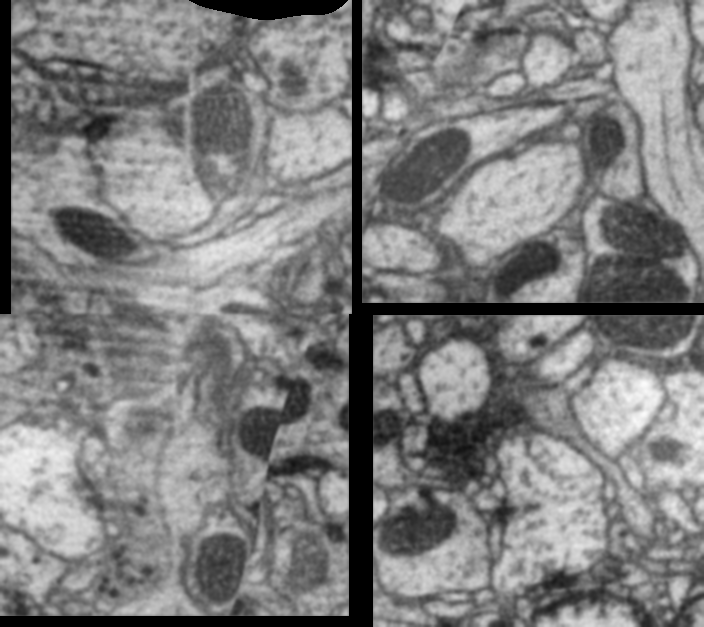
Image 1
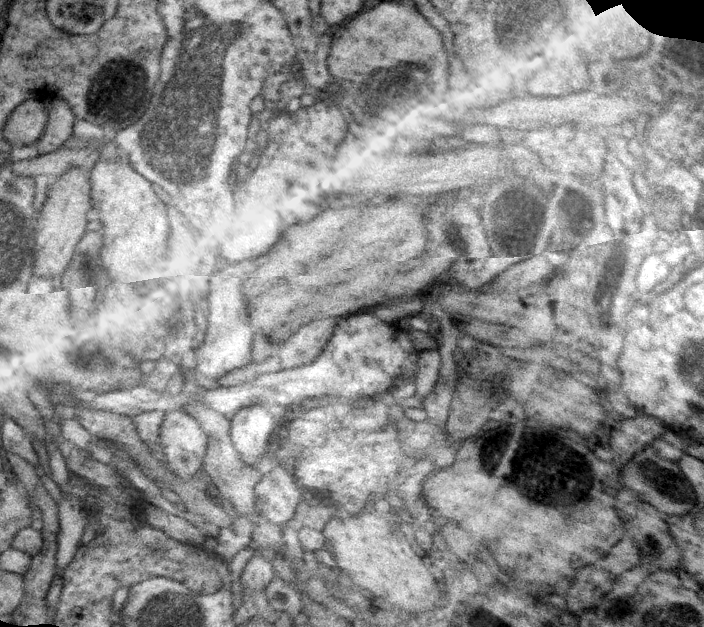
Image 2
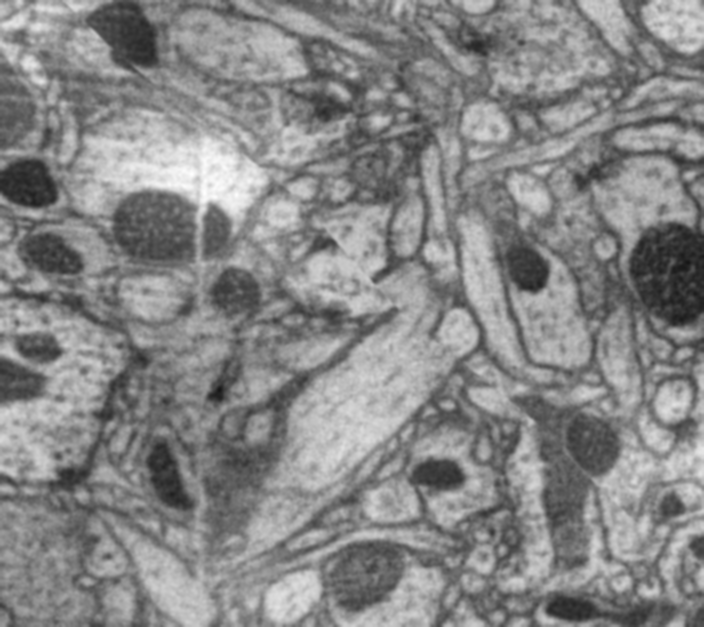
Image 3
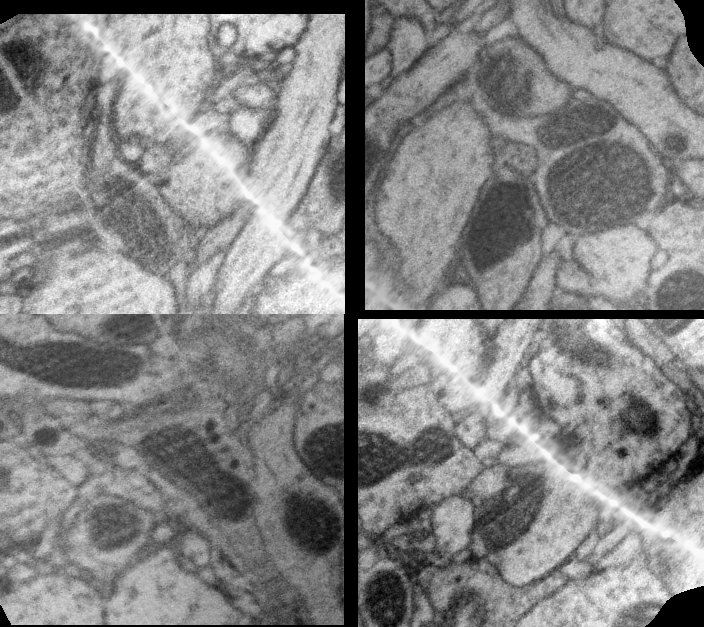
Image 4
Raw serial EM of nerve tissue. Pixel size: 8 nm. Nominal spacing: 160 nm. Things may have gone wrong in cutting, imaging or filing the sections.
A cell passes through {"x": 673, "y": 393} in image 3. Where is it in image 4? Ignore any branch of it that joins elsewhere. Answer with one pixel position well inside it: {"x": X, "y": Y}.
{"x": 699, "y": 174}

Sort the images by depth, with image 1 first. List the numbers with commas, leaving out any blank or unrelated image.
1, 4, 2, 3

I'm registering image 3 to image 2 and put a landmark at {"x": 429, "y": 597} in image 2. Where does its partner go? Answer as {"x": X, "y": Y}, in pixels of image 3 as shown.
{"x": 196, "y": 43}

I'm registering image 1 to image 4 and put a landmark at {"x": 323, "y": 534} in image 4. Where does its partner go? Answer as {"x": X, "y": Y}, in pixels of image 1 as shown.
{"x": 212, "y": 496}

